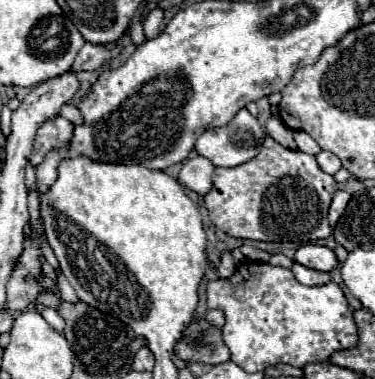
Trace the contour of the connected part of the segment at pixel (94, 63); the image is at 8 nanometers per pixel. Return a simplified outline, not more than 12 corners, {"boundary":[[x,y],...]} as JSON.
{"boundary":[[123,35],[115,47],[85,43],[73,71],[95,71],[131,45]]}

